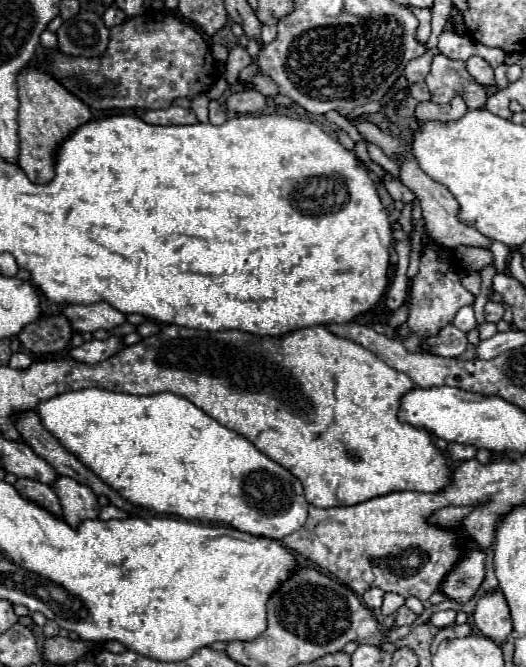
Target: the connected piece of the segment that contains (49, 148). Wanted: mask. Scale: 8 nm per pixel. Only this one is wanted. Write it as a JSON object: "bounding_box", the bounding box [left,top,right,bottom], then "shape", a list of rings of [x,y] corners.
{"bounding_box":[17,66,91,184],"shape":[[[27,66],[17,76],[19,90],[19,156],[17,164],[25,170],[31,182],[45,184],[55,176],[55,150],[57,146],[81,124],[91,120],[91,110],[77,96],[73,96],[63,84],[53,76],[41,72],[39,68]]]}

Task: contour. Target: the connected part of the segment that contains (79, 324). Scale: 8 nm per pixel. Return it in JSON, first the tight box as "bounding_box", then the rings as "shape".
{"bounding_box":[63,302,125,332],"shape":[[[97,302],[97,304],[69,304],[65,306],[63,314],[67,314],[67,318],[71,318],[71,322],[75,322],[75,330],[77,332],[95,332],[99,328],[103,330],[113,330],[115,326],[121,326],[125,322],[125,314],[115,310],[111,304],[107,302]]]}

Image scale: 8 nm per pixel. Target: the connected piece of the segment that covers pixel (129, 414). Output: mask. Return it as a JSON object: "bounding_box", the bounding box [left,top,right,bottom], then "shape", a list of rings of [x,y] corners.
{"bounding_box":[35,388,309,540],"shape":[[[85,388],[85,390],[71,390],[71,392],[65,392],[65,394],[57,394],[49,400],[43,400],[43,402],[37,404],[35,410],[37,410],[41,424],[47,428],[47,432],[53,434],[67,452],[77,456],[105,484],[109,484],[113,490],[117,490],[125,500],[129,500],[135,506],[143,506],[143,508],[159,512],[159,514],[171,512],[171,514],[181,516],[185,520],[197,520],[197,522],[203,522],[203,524],[225,524],[225,526],[237,528],[241,532],[247,532],[247,534],[253,534],[253,536],[265,536],[265,538],[273,538],[273,540],[283,540],[285,536],[299,530],[307,520],[309,504],[305,500],[303,484],[299,482],[299,478],[295,478],[281,464],[277,464],[271,458],[267,458],[265,454],[261,454],[247,438],[243,438],[241,434],[237,434],[237,432],[221,426],[219,422],[215,422],[211,416],[207,416],[201,408],[197,408],[195,404],[191,404],[183,396],[177,396],[177,394],[171,394],[171,392],[153,394],[153,396],[131,396],[131,394],[109,392],[109,390],[103,390],[103,388]]]}

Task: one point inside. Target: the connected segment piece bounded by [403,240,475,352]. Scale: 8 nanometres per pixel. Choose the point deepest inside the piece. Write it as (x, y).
(435, 295)

